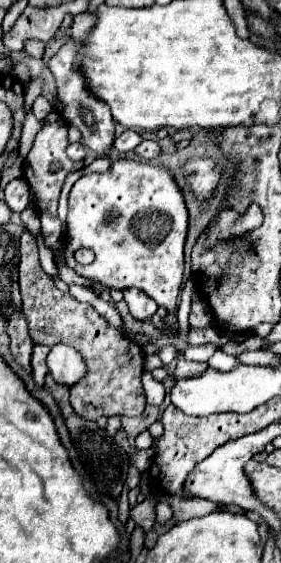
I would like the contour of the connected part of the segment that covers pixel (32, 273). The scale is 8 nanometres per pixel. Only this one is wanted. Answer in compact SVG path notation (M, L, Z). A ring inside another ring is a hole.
M29 231L21 233L21 261L19 261L19 287L23 297L23 315L29 325L33 343L57 345L65 343L75 347L89 371L91 379L81 379L71 387L71 407L85 419L97 421L99 417L127 415L137 417L145 409L145 393L141 385L143 375L143 349L125 337L119 329L113 329L89 303L81 303L69 293L55 287L53 279L41 269L37 255L37 241Z

